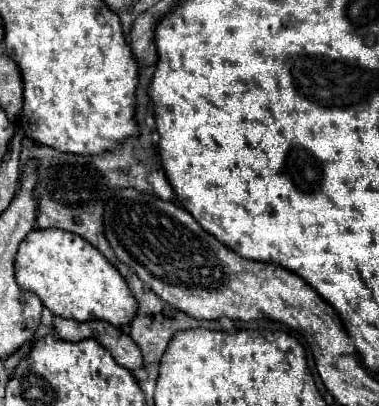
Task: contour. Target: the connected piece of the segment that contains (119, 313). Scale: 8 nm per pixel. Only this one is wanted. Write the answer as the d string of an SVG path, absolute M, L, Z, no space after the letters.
M36 229L20 245L16 257L16 279L20 287L34 291L54 315L88 321L102 319L114 327L132 323L138 301L120 277L118 269L88 241L60 229Z

